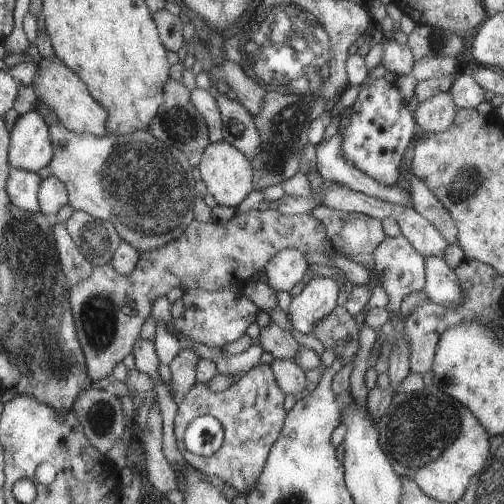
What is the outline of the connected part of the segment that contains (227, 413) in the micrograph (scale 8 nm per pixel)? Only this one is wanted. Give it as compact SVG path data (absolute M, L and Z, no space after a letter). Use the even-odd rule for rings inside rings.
M257 364L245 372L237 382L227 390L212 392L205 385L195 383L178 403L173 435L177 449L181 452L184 463L207 476L221 478L225 485L235 488L239 494L251 491L264 471L269 450L280 437L284 427L283 390L277 386L276 376L269 364ZM208 415L221 422L224 438L219 450L210 456L197 456L185 449L183 444L185 428L195 418Z

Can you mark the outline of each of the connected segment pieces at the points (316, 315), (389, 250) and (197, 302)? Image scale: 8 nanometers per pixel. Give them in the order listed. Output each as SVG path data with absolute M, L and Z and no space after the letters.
M311 278L305 288L295 298L291 298L285 310L293 330L310 334L315 322L319 322L335 308L337 295L338 287L332 278Z
M384 236L384 240L379 242L373 250L373 267L379 276L377 283L385 291L389 299L389 313L398 312L402 298L412 292L422 289L425 276L425 260L411 247L407 238L400 236Z
M220 287L215 291L202 290L201 288L185 289L180 297L183 301L183 312L179 318L173 319L171 326L173 332L181 334L181 338L189 338L203 346L222 347L232 343L245 334L249 324L255 321L258 309L241 293L241 287Z

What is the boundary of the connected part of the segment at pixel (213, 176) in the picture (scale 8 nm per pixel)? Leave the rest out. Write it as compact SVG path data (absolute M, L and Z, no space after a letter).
M225 140L210 143L203 148L197 169L201 176L201 181L205 184L206 193L210 194L217 205L227 206L227 208L235 208L251 190L251 166L249 160L243 160L243 154L230 146Z

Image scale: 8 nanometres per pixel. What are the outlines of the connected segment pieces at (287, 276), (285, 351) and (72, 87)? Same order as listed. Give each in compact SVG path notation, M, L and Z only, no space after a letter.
M295 248L279 250L263 267L267 286L275 292L289 292L301 280L307 267L304 254Z
M272 321L259 330L258 338L260 343L258 346L261 346L263 351L271 354L273 358L295 359L299 345L289 332L281 330Z
M56 54L54 58L47 59L45 66L40 66L33 83L38 96L41 96L41 100L57 114L57 118L69 131L99 137L109 134L109 110L91 95L84 80Z

